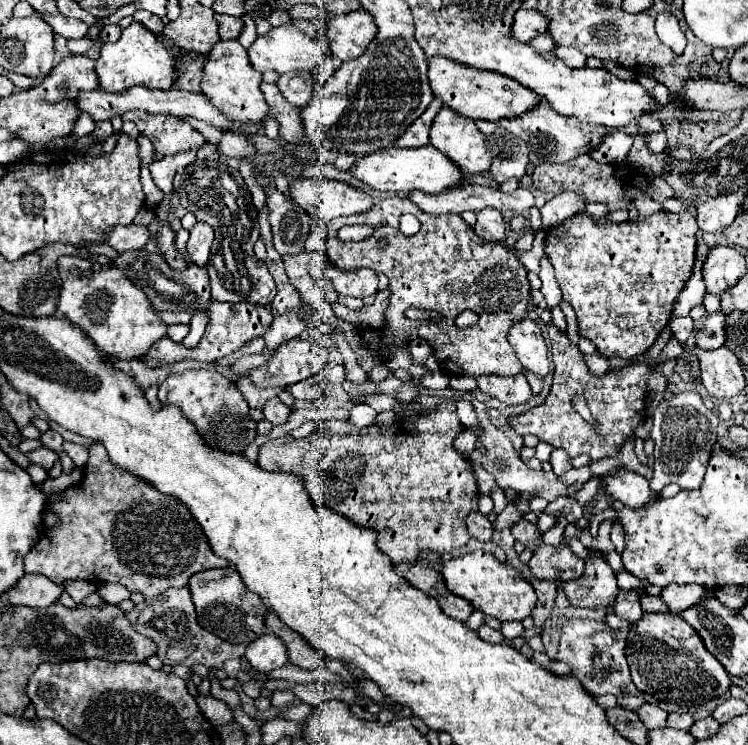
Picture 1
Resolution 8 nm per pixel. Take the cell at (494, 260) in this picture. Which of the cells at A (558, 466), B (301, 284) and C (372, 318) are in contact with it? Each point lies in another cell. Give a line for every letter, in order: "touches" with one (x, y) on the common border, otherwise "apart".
A: apart
B: touches (327, 257)
C: touches (385, 311)

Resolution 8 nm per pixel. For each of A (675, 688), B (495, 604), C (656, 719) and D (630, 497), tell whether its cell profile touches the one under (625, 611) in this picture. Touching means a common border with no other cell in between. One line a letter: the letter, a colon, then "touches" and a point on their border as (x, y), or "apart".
A: touches (638, 621)
B: apart
C: apart
D: apart

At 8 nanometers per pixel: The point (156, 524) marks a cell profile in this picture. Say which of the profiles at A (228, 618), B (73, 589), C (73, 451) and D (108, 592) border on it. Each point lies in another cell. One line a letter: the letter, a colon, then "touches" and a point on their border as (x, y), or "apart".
A: touches (205, 570)
B: touches (80, 579)
C: touches (88, 457)
D: touches (116, 583)

